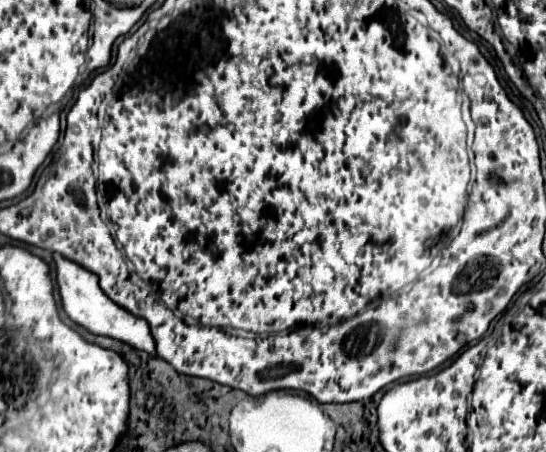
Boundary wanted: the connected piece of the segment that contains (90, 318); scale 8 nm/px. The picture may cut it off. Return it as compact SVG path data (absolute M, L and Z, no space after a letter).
M54 254L54 262L56 262L56 270L58 270L58 288L60 288L60 296L62 296L62 306L64 312L80 326L84 326L88 332L92 334L100 334L100 336L110 336L114 340L126 342L136 350L142 350L150 356L156 356L156 348L154 348L154 338L150 334L150 326L144 318L138 318L134 314L130 314L128 310L120 308L118 304L114 304L98 286L98 276L88 272L86 268L82 268L80 264L66 260L60 254Z

